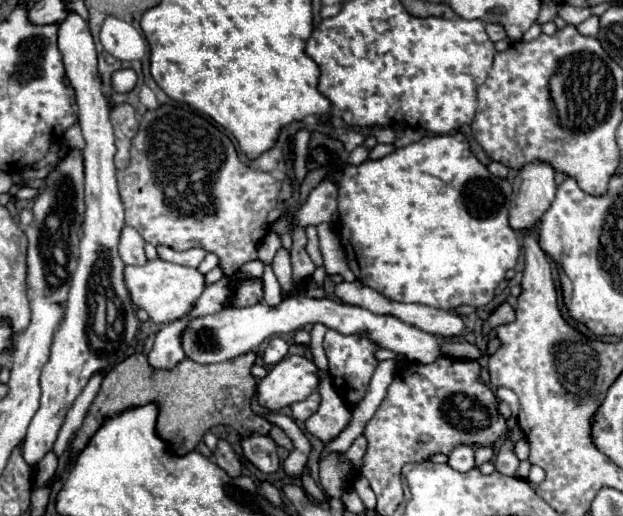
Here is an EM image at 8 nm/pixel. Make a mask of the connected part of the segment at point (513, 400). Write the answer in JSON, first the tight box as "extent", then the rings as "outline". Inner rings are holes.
{"extent":[496,388,518,416],"outline":[[[498,388],[496,390],[496,396],[500,398],[500,400],[504,400],[504,402],[508,402],[510,404],[510,408],[512,408],[512,414],[516,416],[518,414],[518,396],[512,392],[512,390],[508,390],[508,388]]]}

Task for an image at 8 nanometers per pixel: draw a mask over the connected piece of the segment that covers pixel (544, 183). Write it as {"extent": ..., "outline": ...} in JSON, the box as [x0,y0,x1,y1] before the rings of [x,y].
{"extent":[510,162,556,232],"outline":[[[534,162],[524,166],[514,180],[510,228],[516,232],[534,230],[542,214],[550,208],[554,192],[556,192],[556,182],[550,164]]]}

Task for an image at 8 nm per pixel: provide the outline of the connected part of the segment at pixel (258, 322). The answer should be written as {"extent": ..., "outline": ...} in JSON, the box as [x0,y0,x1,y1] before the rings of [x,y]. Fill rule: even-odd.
{"extent":[182,296,444,364],"outline":[[[306,296],[284,298],[278,306],[268,306],[264,302],[258,302],[246,308],[228,306],[212,316],[202,316],[200,320],[192,320],[192,324],[184,330],[182,346],[184,346],[186,358],[194,362],[200,362],[200,364],[224,362],[240,354],[246,354],[250,350],[258,350],[262,340],[270,338],[272,334],[288,334],[306,324],[318,324],[318,322],[342,334],[366,334],[380,348],[394,350],[396,354],[402,354],[408,360],[418,362],[418,364],[430,364],[430,362],[436,362],[436,358],[444,356],[436,336],[422,332],[414,326],[408,326],[394,316],[378,316],[360,306],[342,304],[330,298],[314,300]]]}

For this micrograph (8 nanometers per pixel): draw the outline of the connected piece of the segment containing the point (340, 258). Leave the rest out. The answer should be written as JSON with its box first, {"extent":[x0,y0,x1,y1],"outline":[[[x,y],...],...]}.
{"extent":[318,224,356,282],"outline":[[[318,224],[318,240],[320,240],[320,252],[324,258],[324,268],[328,274],[340,274],[344,280],[352,282],[356,280],[356,276],[352,274],[352,270],[346,264],[346,256],[344,256],[344,248],[338,240],[338,232],[332,224]]]}

